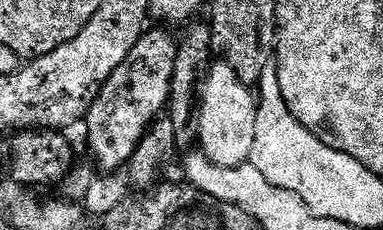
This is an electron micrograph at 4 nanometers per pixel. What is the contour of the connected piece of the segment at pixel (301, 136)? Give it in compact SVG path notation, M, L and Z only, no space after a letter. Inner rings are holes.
M274 63L265 66L257 88L258 91L263 91L263 97L260 95L257 100L256 141L253 144L249 162L273 186L291 191L292 188L299 188L299 148L303 148L303 152L327 152L331 145L321 142L308 128L301 126L297 118L293 118L287 103L283 101L279 85L279 69ZM275 156L279 156L279 160L275 160Z

